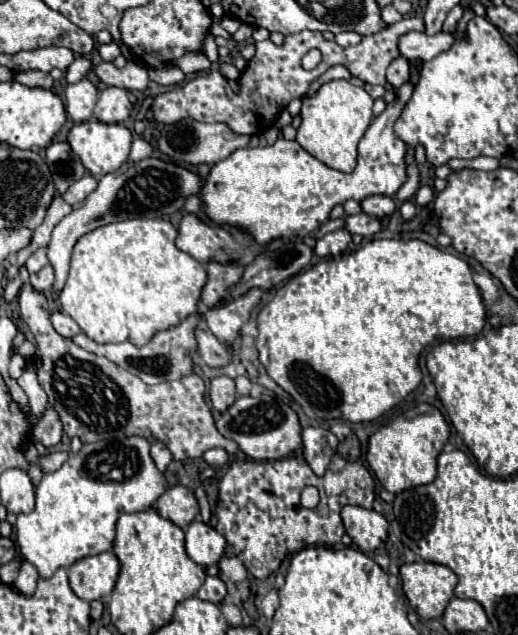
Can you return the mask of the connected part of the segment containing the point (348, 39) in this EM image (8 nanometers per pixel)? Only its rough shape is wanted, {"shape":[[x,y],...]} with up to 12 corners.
{"shape":[[352,31],[338,33],[334,39],[342,47],[358,45],[362,37]]}

